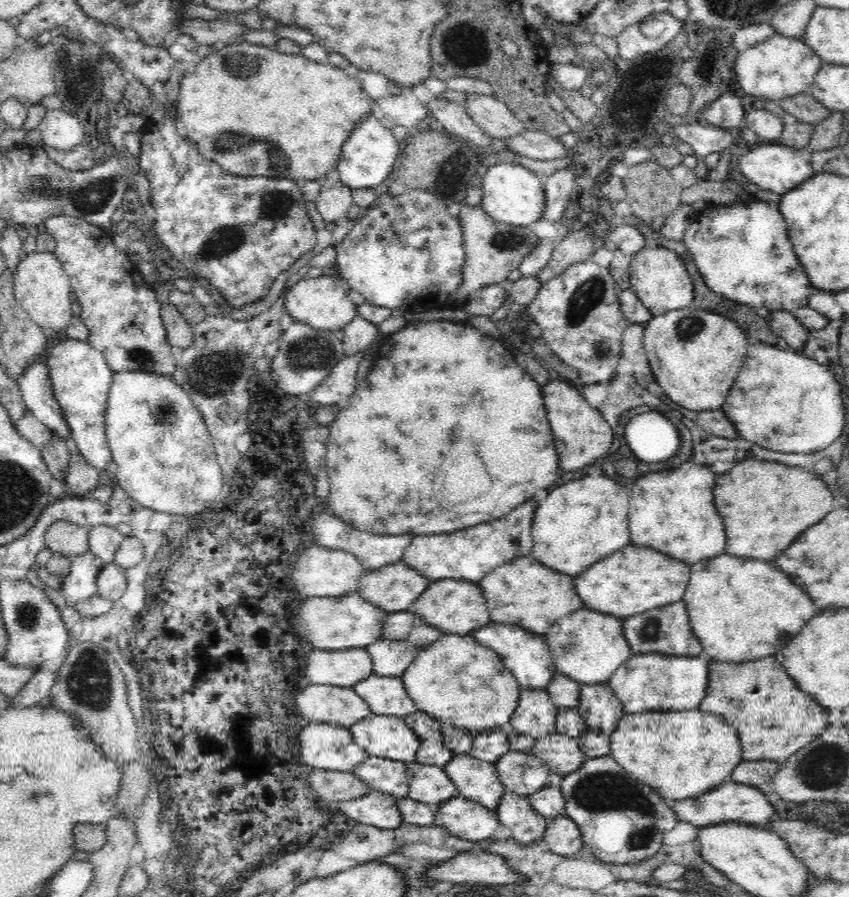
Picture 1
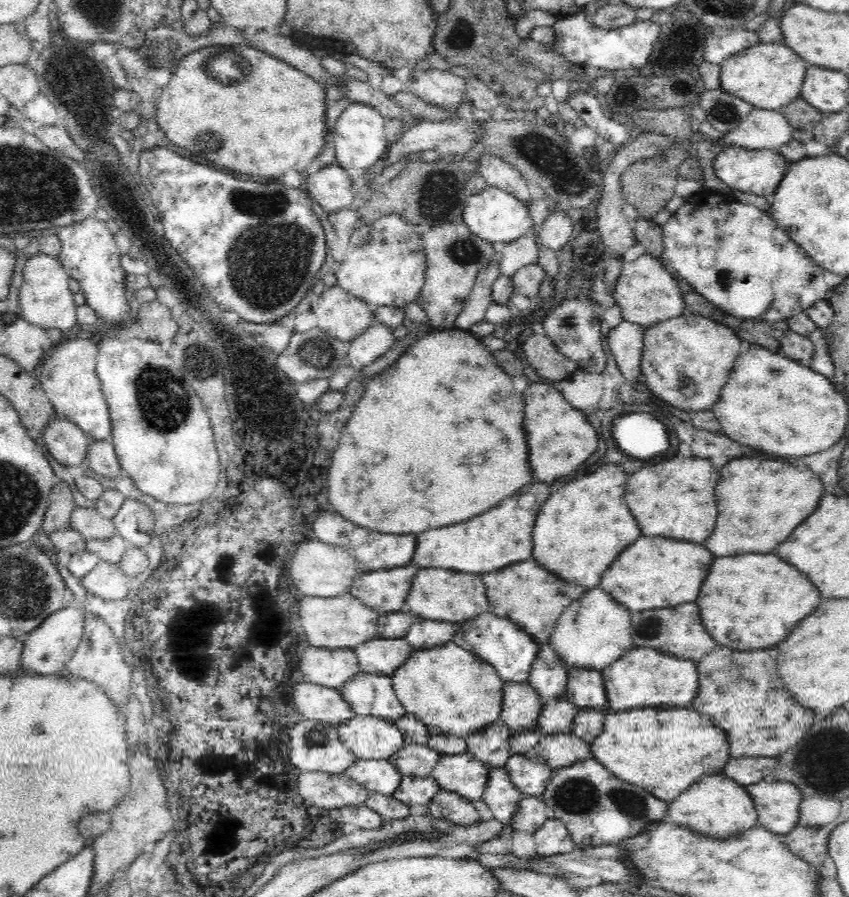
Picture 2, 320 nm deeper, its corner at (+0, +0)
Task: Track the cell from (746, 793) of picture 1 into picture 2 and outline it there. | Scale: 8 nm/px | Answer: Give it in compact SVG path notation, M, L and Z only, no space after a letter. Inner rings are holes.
M767 779L745 789L756 805L757 822L774 835L781 838L798 826L804 796L795 784Z

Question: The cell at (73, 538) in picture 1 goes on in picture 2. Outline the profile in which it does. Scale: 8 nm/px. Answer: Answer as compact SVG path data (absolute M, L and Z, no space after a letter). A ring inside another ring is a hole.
M95 504L75 507L70 526L75 528L86 540L97 538L106 540L117 534L116 526L110 518L104 518Z

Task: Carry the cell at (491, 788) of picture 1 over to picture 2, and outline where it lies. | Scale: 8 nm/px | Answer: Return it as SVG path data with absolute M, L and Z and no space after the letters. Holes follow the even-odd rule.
M467 750L465 753L442 755L438 764L431 770L430 776L438 781L440 788L458 793L469 801L473 801L482 799L488 782L488 774L489 766Z

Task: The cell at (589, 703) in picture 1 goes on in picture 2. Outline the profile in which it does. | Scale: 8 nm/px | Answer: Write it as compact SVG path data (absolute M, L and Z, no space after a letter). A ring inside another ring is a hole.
M568 667L564 699L579 708L608 709L606 687L601 671Z

